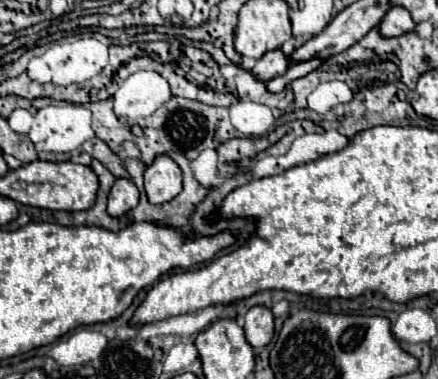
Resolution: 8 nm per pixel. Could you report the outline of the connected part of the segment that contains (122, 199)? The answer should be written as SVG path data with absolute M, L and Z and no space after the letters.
M116 178L110 198L108 198L108 214L122 216L138 204L138 188L130 178Z

